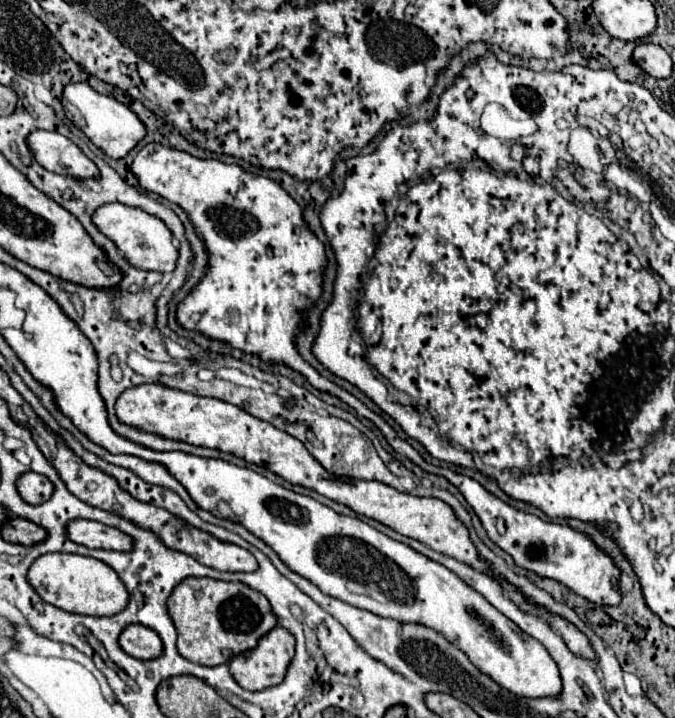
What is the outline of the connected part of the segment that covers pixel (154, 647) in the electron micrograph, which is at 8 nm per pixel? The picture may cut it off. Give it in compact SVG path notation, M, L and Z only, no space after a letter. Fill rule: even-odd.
M127 625L119 635L119 647L135 659L155 659L163 653L159 635L145 625Z

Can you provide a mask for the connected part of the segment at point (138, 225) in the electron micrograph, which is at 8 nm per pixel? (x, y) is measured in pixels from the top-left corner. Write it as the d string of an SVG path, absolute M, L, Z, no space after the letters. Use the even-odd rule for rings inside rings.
M109 203L109 205L101 205L101 209L97 209L97 213L93 213L93 225L105 235L109 237L119 253L137 269L145 269L145 271L161 271L161 273L171 273L175 269L175 261L177 261L177 243L171 237L171 231L167 229L167 225L141 211L135 207L127 207L123 203Z

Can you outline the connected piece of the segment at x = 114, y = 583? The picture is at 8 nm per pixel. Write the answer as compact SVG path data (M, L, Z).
M71 553L41 555L31 563L27 581L45 603L77 615L115 615L129 603L129 593L117 573L109 565L93 557Z

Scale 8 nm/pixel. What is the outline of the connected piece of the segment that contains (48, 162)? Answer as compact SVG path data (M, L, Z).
M37 129L29 133L27 145L35 161L47 171L75 179L89 179L99 175L95 163L89 157L85 157L73 141L55 131Z

